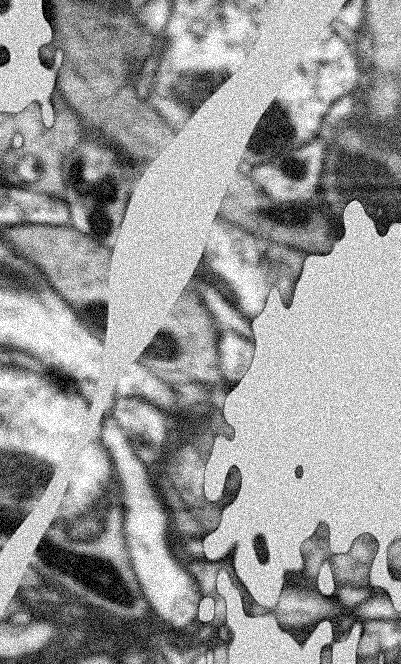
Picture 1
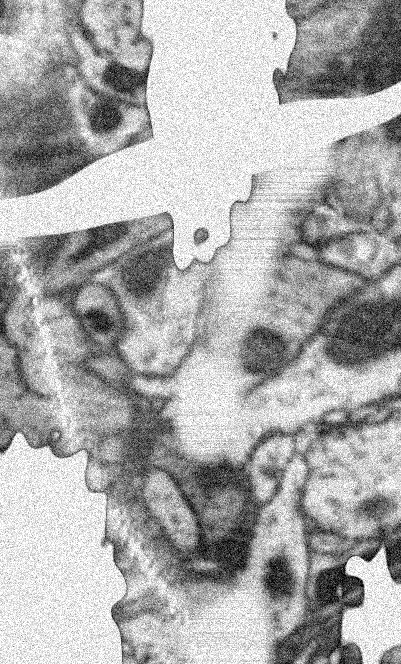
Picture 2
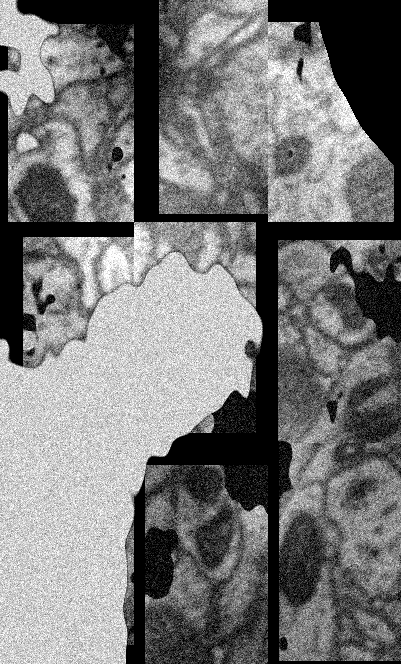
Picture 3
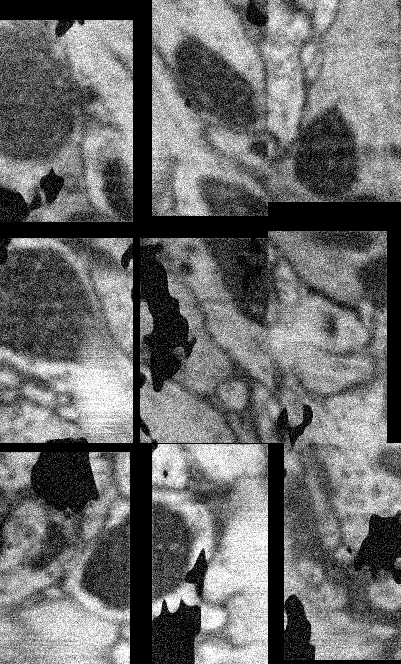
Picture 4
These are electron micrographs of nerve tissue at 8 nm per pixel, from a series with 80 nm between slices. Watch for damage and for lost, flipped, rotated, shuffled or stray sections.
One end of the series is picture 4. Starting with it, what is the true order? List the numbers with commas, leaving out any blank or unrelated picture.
4, 3, 2, 1

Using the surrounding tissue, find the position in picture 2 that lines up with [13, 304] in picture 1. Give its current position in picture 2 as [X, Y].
[378, 358]

